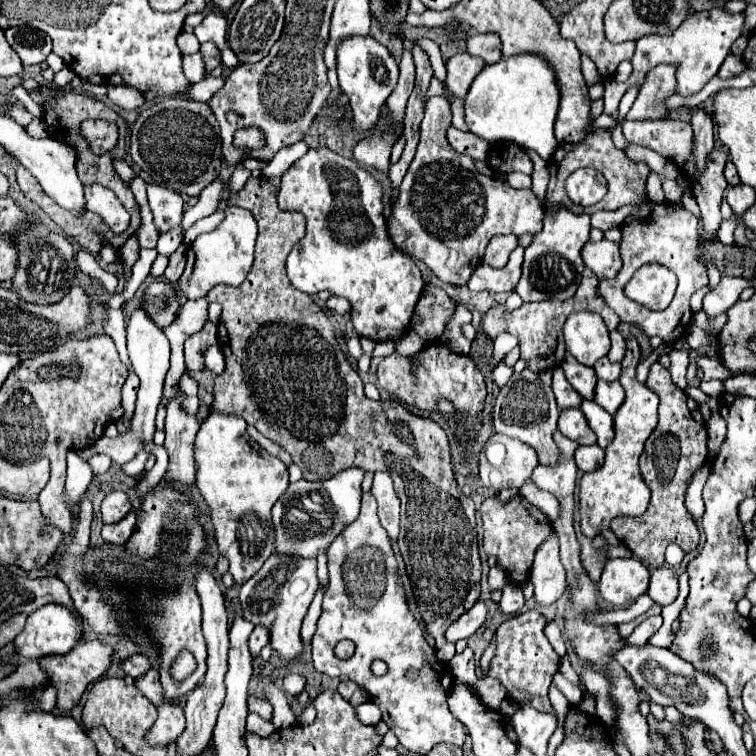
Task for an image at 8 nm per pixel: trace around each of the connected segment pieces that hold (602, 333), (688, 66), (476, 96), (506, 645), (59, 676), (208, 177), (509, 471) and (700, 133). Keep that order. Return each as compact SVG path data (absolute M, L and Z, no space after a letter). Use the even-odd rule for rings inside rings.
M571 313L565 321L567 351L583 365L593 365L609 353L609 331L597 313Z
M713 7L709 11L701 11L691 15L673 35L645 35L637 39L637 49L631 59L633 73L627 81L619 83L615 79L605 79L604 110L605 114L611 115L618 110L621 95L635 83L643 83L647 71L661 63L677 63L677 93L679 95L693 95L703 89L703 85L719 71L721 63L731 51L731 45L743 31L743 13L729 13L725 7Z
M519 53L493 65L485 65L465 97L465 121L471 133L489 143L513 141L529 151L535 151L545 161L551 159L559 145L553 133L557 109L557 77L553 67L549 67L549 61L537 53Z
M525 611L507 619L496 631L497 650L491 661L489 675L499 679L513 703L531 705L539 711L551 713L553 705L549 703L549 681L559 669L559 655L549 645L543 629L547 619L539 611Z
M99 639L93 641L79 641L77 647L67 653L67 655L47 655L39 659L39 667L41 671L45 671L49 675L49 685L53 685L57 689L57 703L55 709L59 711L71 711L75 707L75 703L79 703L83 691L87 689L87 685L91 681L97 681L111 665L113 659L113 647L101 643Z
M169 97L147 107L131 131L133 163L149 173L159 185L179 189L183 195L199 197L201 191L219 177L221 137L219 125L207 103Z
M493 433L479 455L479 475L487 489L519 489L539 465L537 453L501 433Z
M697 109L691 115L691 125L695 135L695 161L697 167L701 167L705 165L707 153L713 149L713 119L705 109Z

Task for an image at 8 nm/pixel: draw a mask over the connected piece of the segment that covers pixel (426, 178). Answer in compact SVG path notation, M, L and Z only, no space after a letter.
M435 95L425 105L425 119L421 123L421 141L415 153L413 163L403 177L399 187L399 197L391 207L387 219L387 233L393 245L411 255L413 259L423 261L443 283L467 285L475 267L481 263L483 253L491 237L495 235L535 235L543 229L543 201L537 199L533 189L511 189L497 177L487 177L477 173L475 161L457 153L447 141L447 129L451 127L451 107L449 101L441 95Z

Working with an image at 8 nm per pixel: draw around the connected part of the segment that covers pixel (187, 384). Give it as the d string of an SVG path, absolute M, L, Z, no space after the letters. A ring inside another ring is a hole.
M187 374L181 378L179 387L186 396L197 396L198 394L198 382Z

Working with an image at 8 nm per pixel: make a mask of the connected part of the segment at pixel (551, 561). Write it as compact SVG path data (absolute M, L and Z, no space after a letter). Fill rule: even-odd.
M551 535L535 553L529 581L535 587L537 605L549 607L565 593L565 569L559 561L559 541Z

